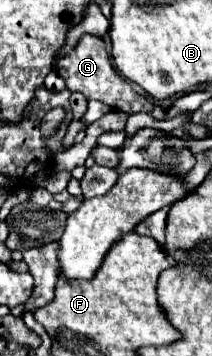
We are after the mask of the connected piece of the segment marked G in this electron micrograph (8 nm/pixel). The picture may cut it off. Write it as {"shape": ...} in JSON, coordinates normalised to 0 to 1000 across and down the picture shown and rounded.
{"shape":[[[392,96],[382,112],[373,112],[373,124],[307,163],[278,169],[269,202],[307,225],[307,236],[316,236],[316,247],[335,258],[382,258],[410,281],[495,287],[514,303],[571,309],[590,320],[693,315],[693,320],[712,320],[731,331],[778,331],[788,326],[788,309],[778,303],[759,303],[741,287],[722,287],[684,264],[637,258],[627,236],[552,208],[552,197],[524,180],[524,163],[505,152],[505,129],[495,129],[495,118],[467,101]]]}

